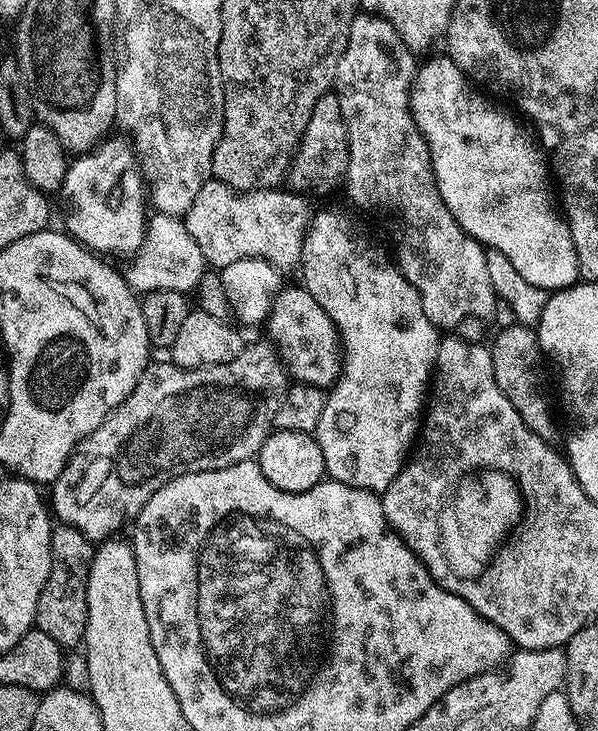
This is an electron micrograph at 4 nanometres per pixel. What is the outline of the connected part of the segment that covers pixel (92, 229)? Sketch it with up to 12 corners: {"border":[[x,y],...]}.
{"border":[[127,139],[72,160],[67,235],[101,253],[144,240],[146,185]]}

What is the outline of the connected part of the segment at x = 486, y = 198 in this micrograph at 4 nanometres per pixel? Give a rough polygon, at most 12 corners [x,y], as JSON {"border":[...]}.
{"border":[[447,54],[408,105],[442,202],[547,290],[581,279],[549,161]]}

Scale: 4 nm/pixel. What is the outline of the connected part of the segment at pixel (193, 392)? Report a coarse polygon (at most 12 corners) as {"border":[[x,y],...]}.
{"border":[[271,343],[149,363],[51,485],[104,542],[188,472],[253,459],[290,377]]}

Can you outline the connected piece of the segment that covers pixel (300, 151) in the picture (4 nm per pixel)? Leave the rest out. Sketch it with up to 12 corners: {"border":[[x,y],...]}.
{"border":[[335,91],[318,98],[286,184],[328,196],[347,174]]}

